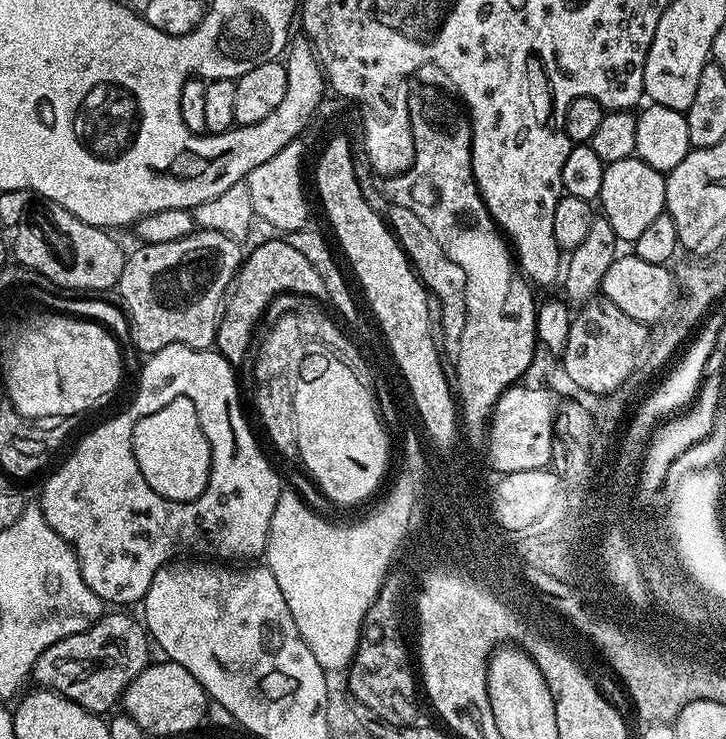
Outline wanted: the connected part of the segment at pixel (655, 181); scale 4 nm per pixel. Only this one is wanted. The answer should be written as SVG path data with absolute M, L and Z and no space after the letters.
M633 154L622 161L609 163L604 169L602 190L598 201L604 207L602 216L609 220L617 240L634 242L654 222L654 218L665 215L664 182L665 173L646 166L640 157Z

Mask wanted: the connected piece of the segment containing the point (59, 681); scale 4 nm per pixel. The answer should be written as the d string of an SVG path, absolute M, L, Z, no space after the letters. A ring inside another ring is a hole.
M105 611L96 623L90 625L87 632L79 632L70 638L62 638L62 642L54 642L54 646L50 646L50 650L46 650L38 658L38 662L34 662L31 679L37 680L40 683L37 685L41 689L70 698L88 712L105 714L104 712L109 711L108 713L111 713L113 711L111 708L115 704L117 707L121 703L123 694L130 686L130 682L134 682L134 678L138 678L138 674L142 674L142 670L146 670L150 663L150 657L148 657L150 637L145 625L137 617L137 621L132 616L128 616L124 620L124 616L120 612L123 611Z

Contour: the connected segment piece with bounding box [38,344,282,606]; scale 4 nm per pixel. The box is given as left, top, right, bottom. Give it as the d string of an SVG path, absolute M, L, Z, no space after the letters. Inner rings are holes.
M171 344L170 346L162 346L162 350L151 353L145 360L148 361L144 364L144 384L137 386L136 397L129 402L128 409L124 412L124 420L120 416L112 416L105 424L98 425L93 432L86 433L77 442L76 449L69 454L68 461L45 482L44 493L38 497L38 503L40 509L44 511L46 522L76 551L76 560L80 564L80 573L86 582L86 586L90 586L90 590L94 590L94 594L98 594L98 598L108 606L139 605L143 601L144 595L150 590L150 582L158 569L177 558L215 558L220 562L252 562L255 561L252 560L255 556L263 557L268 547L268 533L262 532L265 517L268 517L270 511L275 510L277 496L282 491L281 485L276 485L280 480L279 474L272 469L270 461L264 460L264 452L260 449L260 444L256 441L256 436L252 433L252 428L248 425L243 410L240 409L240 392L236 389L236 376L232 373L235 371L233 365L229 364L226 358L222 358L219 352L215 350L191 348L185 344ZM183 396L190 398L191 402L194 402L197 406L198 420L206 438L209 440L210 470L208 485L202 491L201 496L195 501L180 503L160 497L150 486L144 483L138 462L135 461L135 455L132 453L132 431L143 416L159 412L168 402L173 402L176 398L182 398Z

